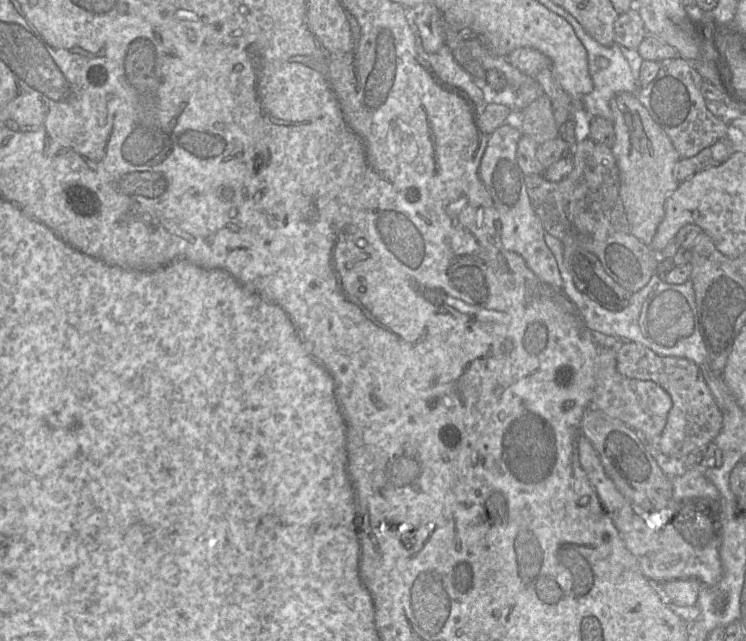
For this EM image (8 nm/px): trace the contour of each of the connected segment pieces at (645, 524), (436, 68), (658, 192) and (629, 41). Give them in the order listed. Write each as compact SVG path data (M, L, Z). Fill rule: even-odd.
M581 437L578 446L579 461L589 481L594 487L601 503L613 524L620 533L626 548L637 559L643 575L651 583L662 583L673 580L697 579L701 584L715 587L722 578L723 567L719 548L724 524L724 499L717 488L699 471L685 471L672 479L672 496L660 511L644 511L632 504L615 486L605 473L600 457L586 437Z
M414 31L416 50L418 55L432 68L434 74L444 83L463 90L472 100L478 115L486 105L483 100L482 90L475 85L471 74L465 71L454 59L447 46L441 47L435 53L424 50L421 37Z
M618 92L610 100L610 108L614 115L612 152L619 169L620 198L632 234L650 245L664 217L665 201L680 184L674 176L674 167L681 157L636 94Z
M635 7L619 14L614 23L615 43L629 49L638 50L646 35L647 31L643 20Z

